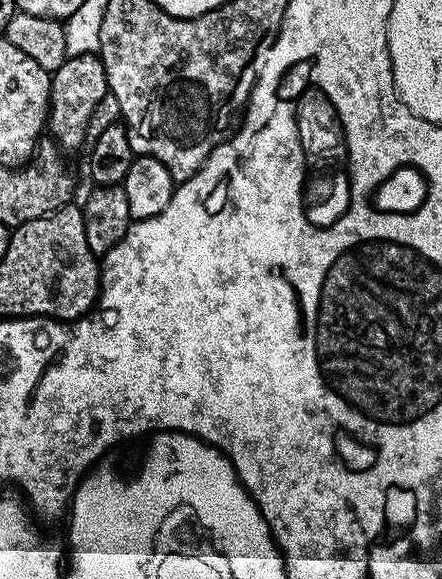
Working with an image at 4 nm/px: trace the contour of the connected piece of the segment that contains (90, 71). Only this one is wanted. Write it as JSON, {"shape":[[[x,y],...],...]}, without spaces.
{"shape":[[[97,54],[86,56],[68,57],[58,67],[58,71],[50,74],[52,78],[52,90],[48,96],[48,120],[46,122],[47,132],[54,138],[61,150],[76,149],[80,144],[85,144],[85,133],[90,117],[94,109],[101,102],[102,97],[108,92],[108,80],[104,64],[101,63]]]}

